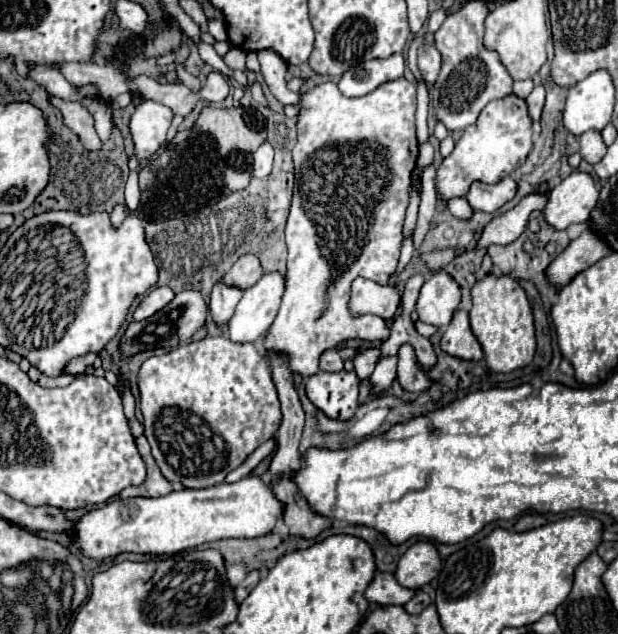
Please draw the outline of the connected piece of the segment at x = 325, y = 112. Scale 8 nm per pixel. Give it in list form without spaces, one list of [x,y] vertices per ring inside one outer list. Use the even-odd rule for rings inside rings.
[[[403,77],[383,83],[381,87],[359,99],[345,97],[331,81],[299,95],[299,141],[293,147],[295,193],[285,229],[289,249],[285,293],[281,299],[281,309],[263,339],[263,349],[267,353],[287,355],[293,375],[315,375],[319,371],[319,357],[327,349],[335,349],[349,339],[385,341],[389,335],[389,329],[381,317],[369,313],[353,315],[349,311],[349,295],[351,283],[357,277],[387,285],[389,279],[395,275],[399,263],[399,251],[403,245],[403,221],[411,193],[411,173],[417,161],[415,95],[415,85]],[[345,143],[359,145],[351,147]],[[347,149],[353,149],[355,153],[351,155]],[[351,157],[361,159],[353,161]]]

